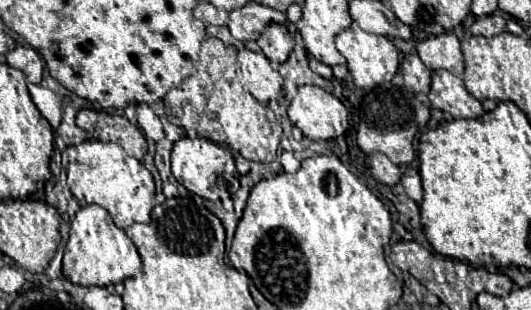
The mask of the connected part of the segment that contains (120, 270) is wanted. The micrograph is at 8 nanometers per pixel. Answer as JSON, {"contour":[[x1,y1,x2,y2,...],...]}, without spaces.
{"contour":[[98,204,84,206,76,212,70,226,70,238,66,248,68,252,64,252,62,272,64,272,64,278,70,280,72,284,114,286,118,282,124,282,126,278,140,276,142,272,142,260,134,242,126,236,122,228,118,228,112,222,110,214]]}

